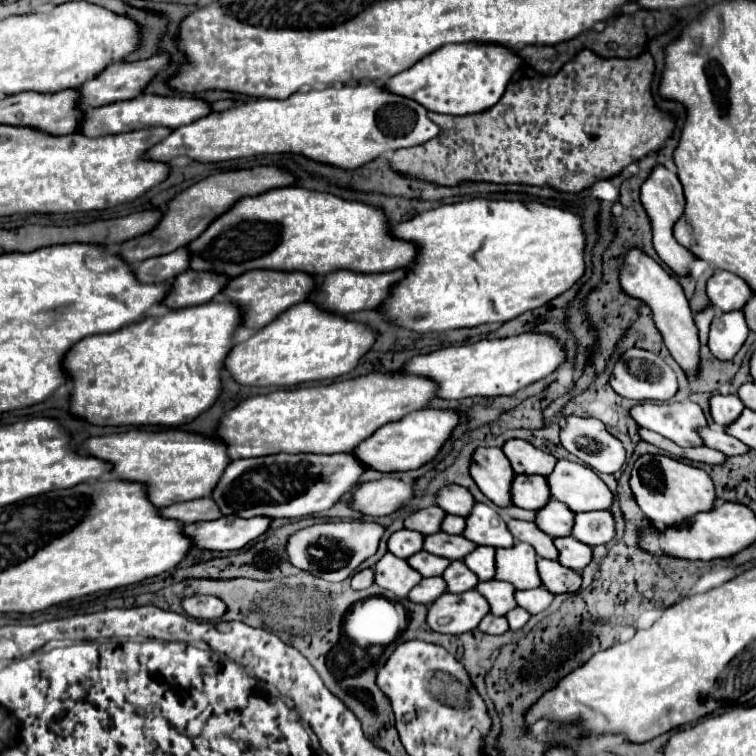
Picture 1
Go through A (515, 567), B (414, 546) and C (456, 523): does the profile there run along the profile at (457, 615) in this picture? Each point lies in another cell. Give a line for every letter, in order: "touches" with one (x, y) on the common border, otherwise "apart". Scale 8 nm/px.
A: apart
B: apart
C: apart

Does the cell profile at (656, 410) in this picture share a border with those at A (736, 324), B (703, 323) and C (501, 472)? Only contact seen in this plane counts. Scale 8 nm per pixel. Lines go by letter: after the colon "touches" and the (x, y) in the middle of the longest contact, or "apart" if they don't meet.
A: apart
B: apart
C: apart

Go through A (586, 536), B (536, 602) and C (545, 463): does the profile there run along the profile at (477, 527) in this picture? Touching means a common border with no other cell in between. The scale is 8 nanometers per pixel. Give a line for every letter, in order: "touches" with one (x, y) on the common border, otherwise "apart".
A: apart
B: apart
C: apart

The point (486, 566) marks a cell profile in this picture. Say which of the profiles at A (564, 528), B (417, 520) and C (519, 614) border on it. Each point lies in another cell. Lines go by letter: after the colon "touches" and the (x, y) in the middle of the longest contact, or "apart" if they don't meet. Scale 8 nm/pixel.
A: apart
B: apart
C: apart

